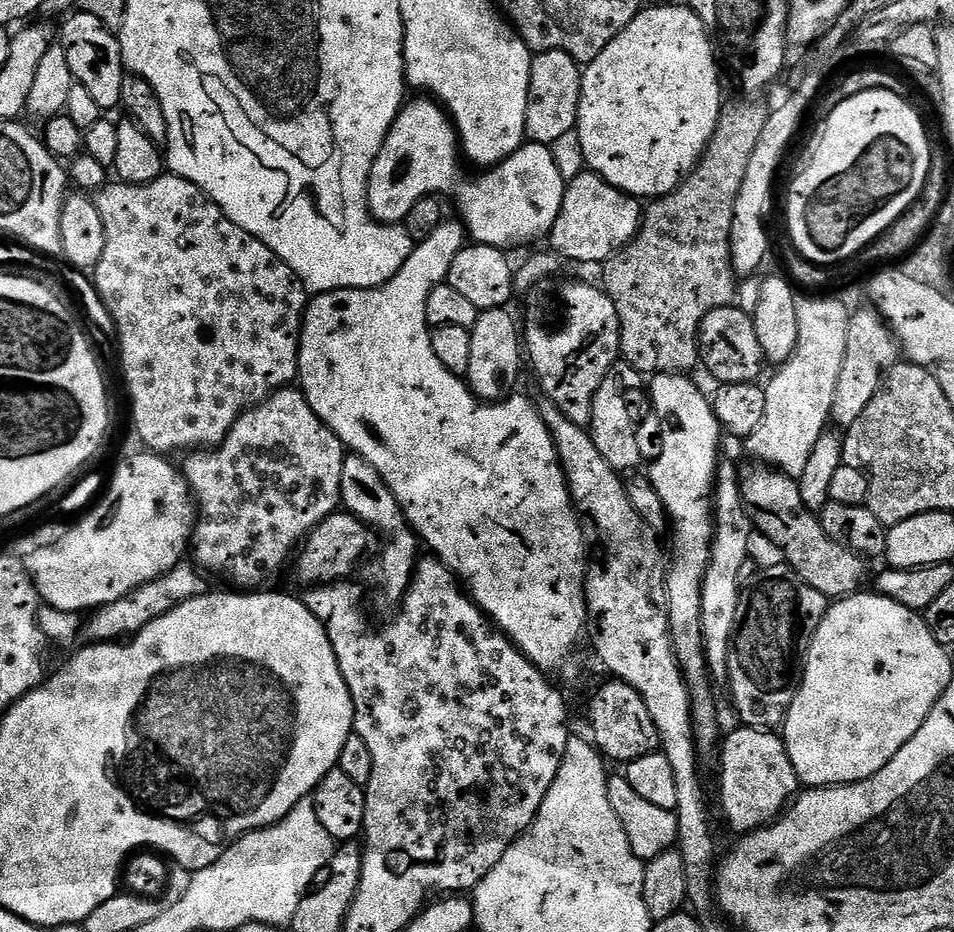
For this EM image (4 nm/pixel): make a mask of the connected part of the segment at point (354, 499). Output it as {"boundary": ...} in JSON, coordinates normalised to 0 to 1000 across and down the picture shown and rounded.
{"boundary":[[[372,487],[362,488],[356,535],[360,548],[376,556],[379,561],[386,563],[387,568],[394,570],[395,567],[396,570],[403,571],[404,579],[398,588],[398,598],[395,599],[394,605],[386,609],[386,618],[391,622],[388,646],[400,657],[414,658],[432,627],[433,618],[436,617],[438,576],[425,558],[409,521],[400,517],[400,509],[396,509],[396,504],[384,491]]]}

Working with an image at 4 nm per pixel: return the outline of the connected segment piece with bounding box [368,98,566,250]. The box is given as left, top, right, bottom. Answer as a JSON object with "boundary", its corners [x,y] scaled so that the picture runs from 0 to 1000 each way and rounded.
{"boundary":[[[453,105],[429,106],[409,135],[405,152],[396,165],[390,179],[386,196],[386,225],[399,240],[419,240],[430,230],[434,217],[443,210],[457,210],[461,206],[474,206],[478,214],[481,235],[484,237],[490,252],[500,262],[518,264],[529,268],[549,266],[561,260],[565,253],[573,254],[578,250],[581,238],[585,234],[585,225],[589,225],[589,212],[593,195],[589,187],[585,187],[585,178],[581,178],[581,165],[572,155],[550,152],[543,162],[535,165],[526,175],[518,180],[504,183],[496,193],[486,193],[484,177],[484,160],[482,148],[478,145],[478,134],[464,115]]]}

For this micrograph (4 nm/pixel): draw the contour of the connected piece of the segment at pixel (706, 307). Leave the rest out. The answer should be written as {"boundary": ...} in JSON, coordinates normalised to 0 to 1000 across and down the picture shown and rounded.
{"boundary":[[[760,111],[755,118],[753,135],[740,157],[738,166],[730,175],[730,181],[722,189],[718,189],[716,195],[701,210],[693,210],[684,214],[680,218],[683,219],[680,223],[678,220],[677,226],[673,232],[671,248],[667,250],[666,258],[654,266],[651,266],[645,275],[633,280],[631,284],[631,291],[633,291],[633,302],[631,302],[631,305],[638,320],[644,324],[644,328],[648,333],[648,341],[650,342],[650,380],[653,389],[659,391],[661,395],[669,397],[676,405],[682,406],[693,401],[724,400],[724,395],[729,391],[733,392],[735,389],[734,351],[740,341],[740,337],[744,337],[744,333],[764,329],[770,323],[767,321],[771,318],[774,297],[769,289],[767,289],[766,264],[767,244],[769,242],[769,221],[774,217],[774,204],[778,204],[778,195],[782,195],[782,182],[786,179],[786,170],[790,166],[790,161],[795,157],[795,148],[799,145],[799,138],[803,136],[805,121],[806,117],[804,115],[800,116],[797,112]]]}

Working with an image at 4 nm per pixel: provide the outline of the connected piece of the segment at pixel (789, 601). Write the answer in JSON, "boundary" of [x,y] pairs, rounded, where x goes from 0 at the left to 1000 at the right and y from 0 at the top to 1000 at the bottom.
{"boundary":[[[825,607],[794,613],[792,618],[777,634],[774,663],[769,667],[767,692],[763,698],[763,738],[767,742],[767,755],[776,767],[775,776],[779,780],[807,785],[821,778],[843,726],[847,694],[851,692],[853,680],[869,651],[869,641],[853,633],[853,629],[841,624],[841,620],[836,620]]]}

